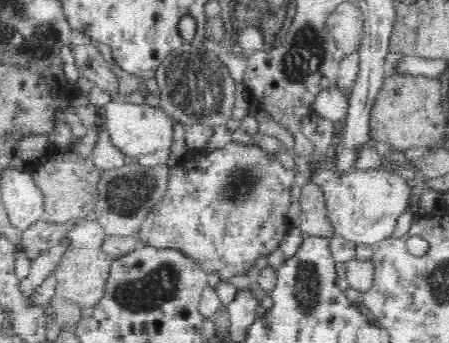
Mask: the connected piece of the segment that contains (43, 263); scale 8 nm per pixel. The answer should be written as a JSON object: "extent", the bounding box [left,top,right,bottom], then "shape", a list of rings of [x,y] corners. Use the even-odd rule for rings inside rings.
{"extent":[17,237,69,297],"shape":[[[64,237],[58,245],[43,250],[38,257],[32,260],[32,265],[26,278],[17,281],[17,290],[27,297],[32,294],[36,287],[39,287],[43,280],[53,273],[58,266],[62,255],[68,249],[69,240]]]}

